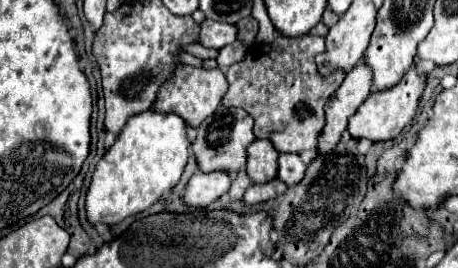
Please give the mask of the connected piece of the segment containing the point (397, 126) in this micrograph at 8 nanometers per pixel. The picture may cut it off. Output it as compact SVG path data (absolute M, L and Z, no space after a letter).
M415 65L407 71L407 77L395 89L387 89L387 93L371 93L369 99L361 103L357 113L349 119L347 131L355 139L369 139L369 141L387 141L395 139L405 125L411 123L417 111L417 103L421 99L421 93L425 89L425 77L421 77L415 69Z

